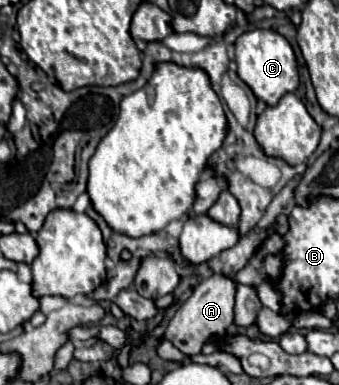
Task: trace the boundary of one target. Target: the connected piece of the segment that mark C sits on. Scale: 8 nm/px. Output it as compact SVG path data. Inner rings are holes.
M254 29L242 33L236 43L236 65L238 77L254 91L254 95L268 105L278 103L278 99L298 87L298 65L292 45L272 29Z

